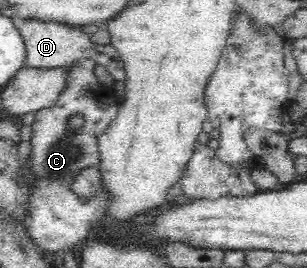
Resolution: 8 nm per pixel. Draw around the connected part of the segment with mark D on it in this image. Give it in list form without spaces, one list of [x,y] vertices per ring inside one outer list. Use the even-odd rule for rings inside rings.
[[[38,19],[23,21],[18,32],[24,41],[24,66],[29,69],[57,69],[88,58],[106,67],[114,82],[125,81],[125,66],[118,51],[111,44],[99,44],[79,27],[59,22],[44,22]]]

